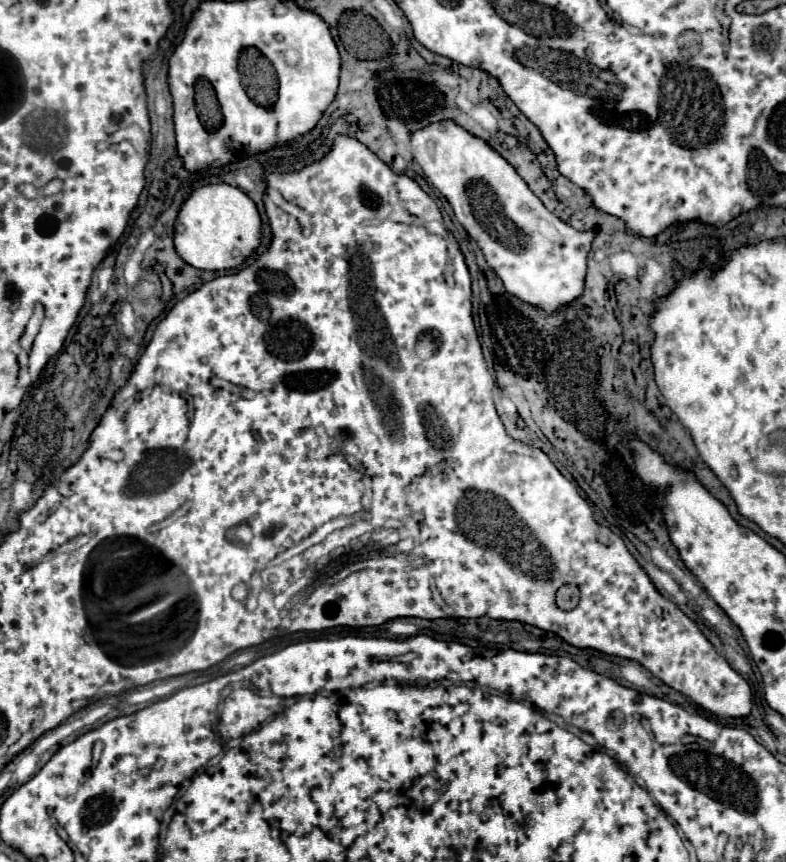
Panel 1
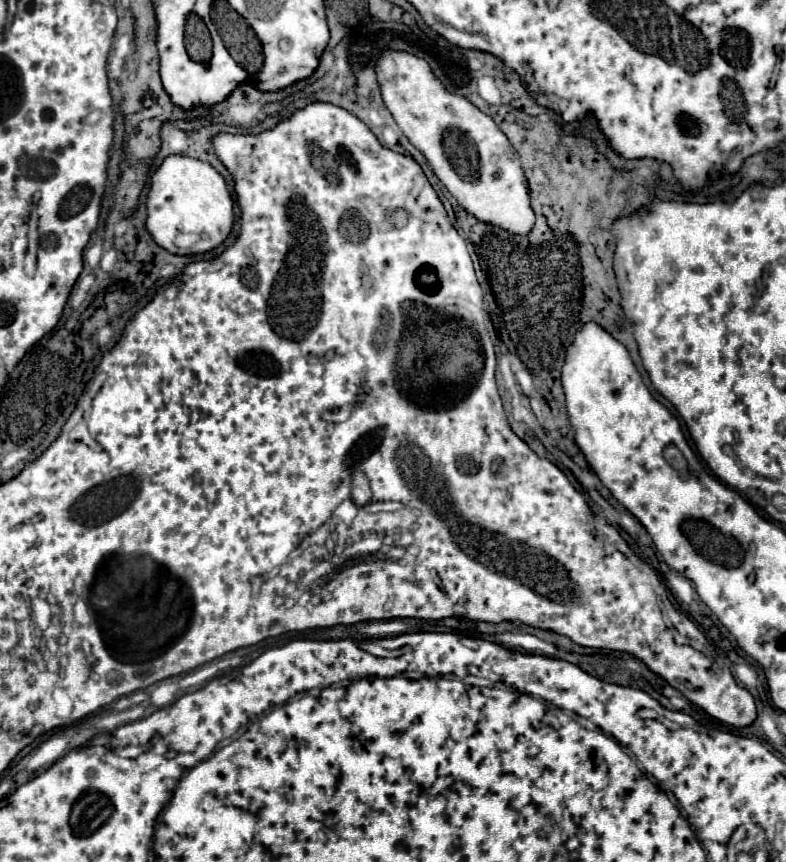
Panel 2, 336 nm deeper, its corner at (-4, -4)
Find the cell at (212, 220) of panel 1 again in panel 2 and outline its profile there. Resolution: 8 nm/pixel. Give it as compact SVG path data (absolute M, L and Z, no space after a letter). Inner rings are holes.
M168 156L152 176L146 228L158 246L178 256L206 254L218 248L234 226L234 200L226 180L208 164L188 156Z

